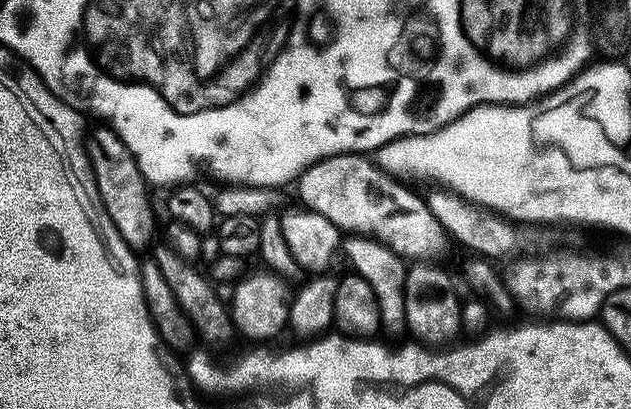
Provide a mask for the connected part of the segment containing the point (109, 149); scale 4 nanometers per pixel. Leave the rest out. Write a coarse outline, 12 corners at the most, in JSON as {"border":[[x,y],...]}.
{"border":[[106,125],[85,138],[101,203],[131,249],[154,235],[148,183]]}

